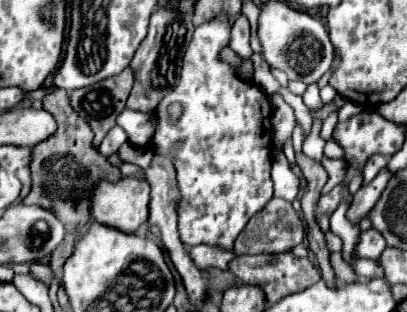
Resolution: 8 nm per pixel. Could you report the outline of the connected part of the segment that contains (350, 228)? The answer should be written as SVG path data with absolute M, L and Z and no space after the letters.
M342 201L336 211L332 213L332 217L330 217L332 233L342 239L342 243L344 243L342 253L344 253L346 259L348 259L348 253L354 251L354 247L356 247L356 243L358 243L356 239L358 239L358 235L360 235L360 227L358 227L356 223L348 221L348 217L346 217L348 208L349 204L346 201Z

